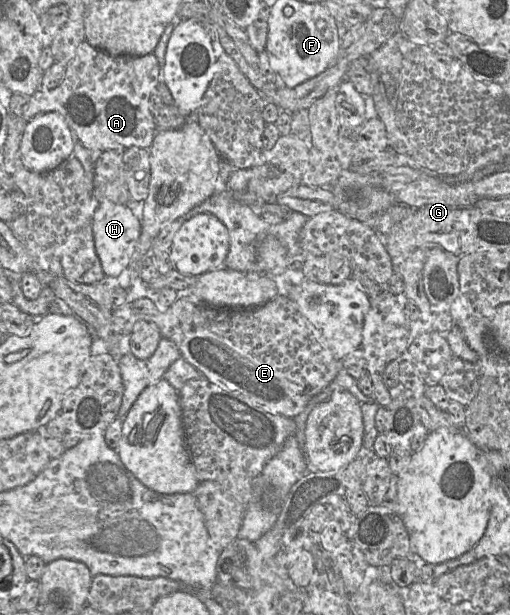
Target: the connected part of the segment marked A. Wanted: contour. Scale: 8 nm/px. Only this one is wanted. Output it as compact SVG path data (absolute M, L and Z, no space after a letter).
M86 39L77 48L75 57L67 64L63 82L55 89L38 89L28 98L22 115L25 122L46 112L58 112L71 128L75 139L93 155L107 150L126 150L138 147L148 150L157 133L157 126L150 110L150 98L157 91L159 63L155 55L112 56L92 46Z

